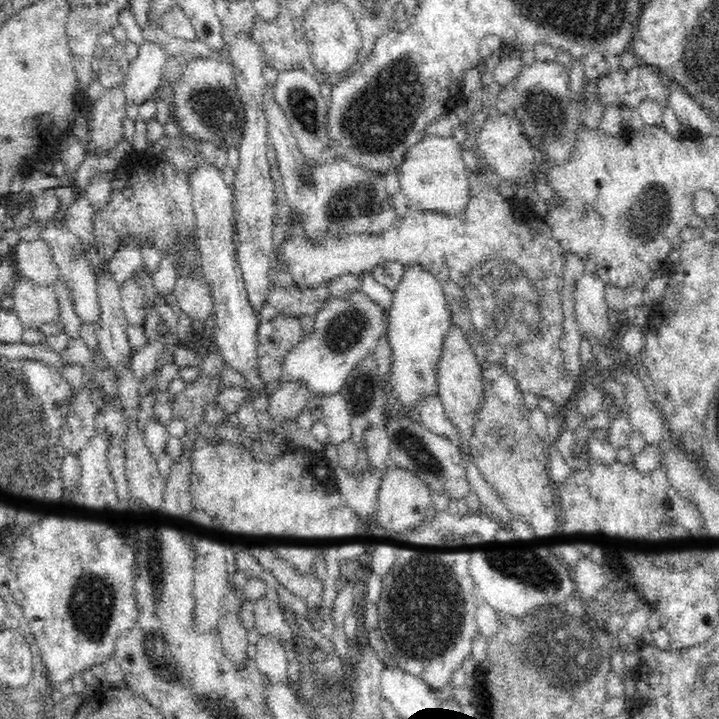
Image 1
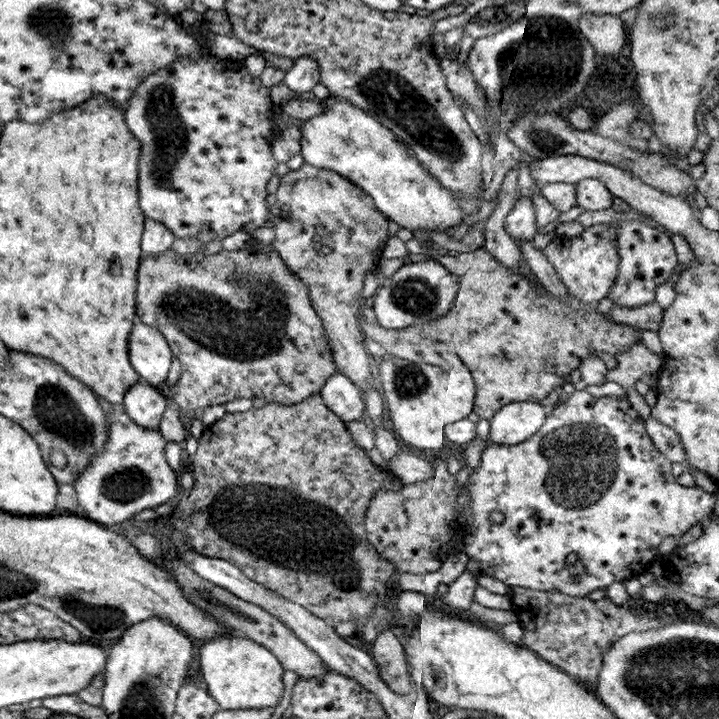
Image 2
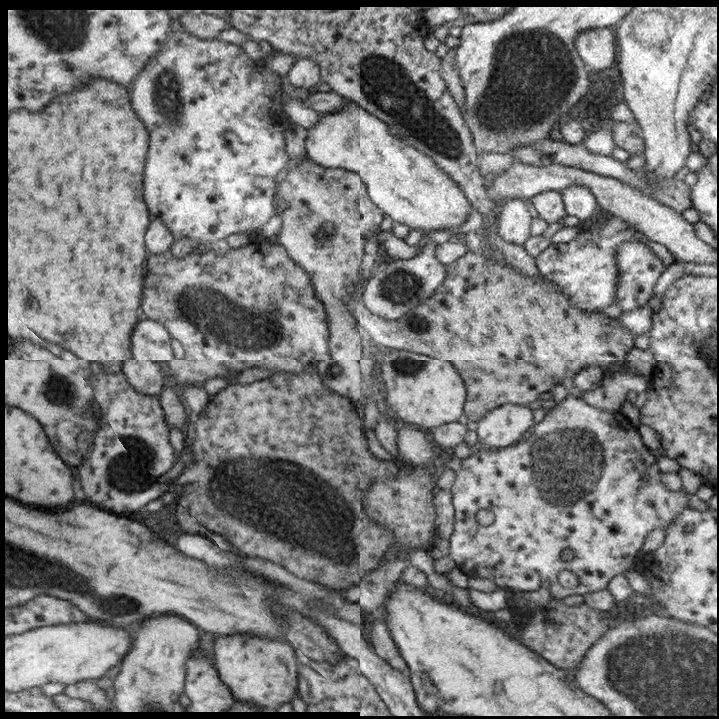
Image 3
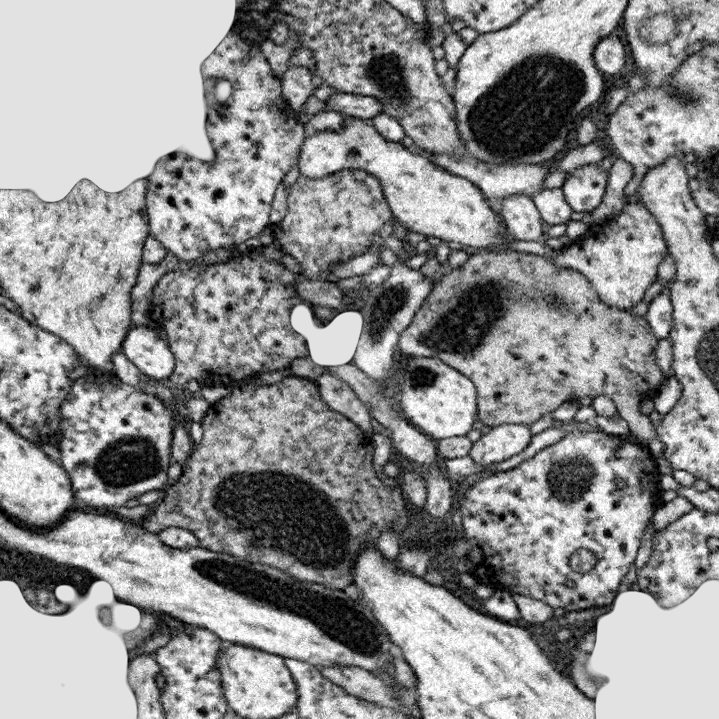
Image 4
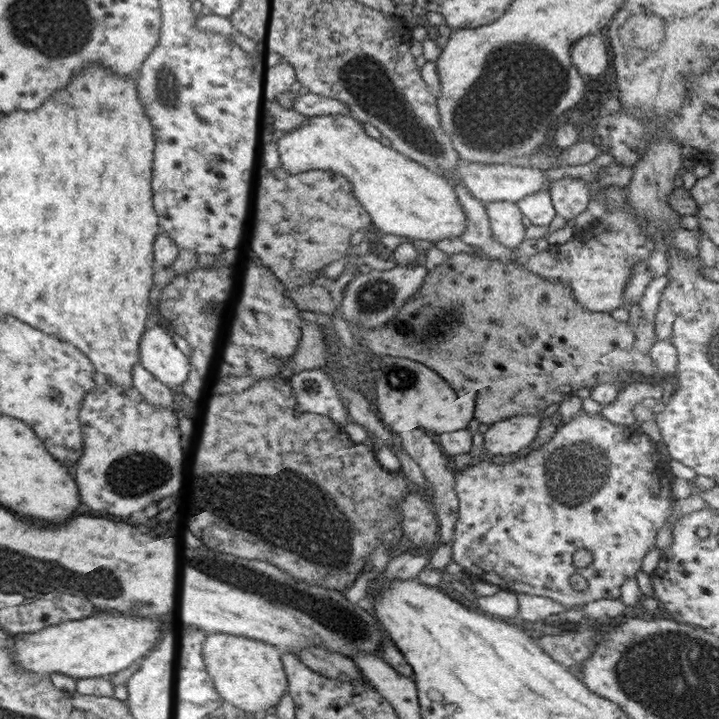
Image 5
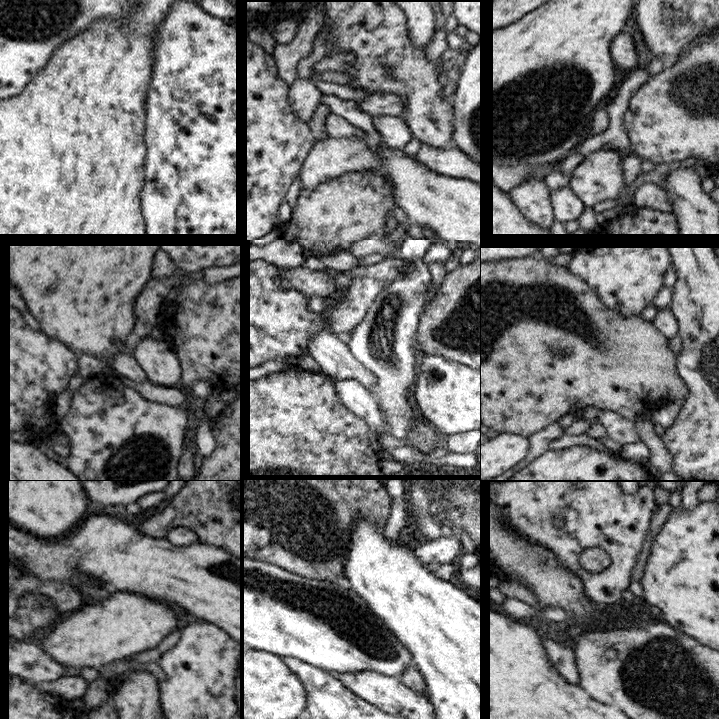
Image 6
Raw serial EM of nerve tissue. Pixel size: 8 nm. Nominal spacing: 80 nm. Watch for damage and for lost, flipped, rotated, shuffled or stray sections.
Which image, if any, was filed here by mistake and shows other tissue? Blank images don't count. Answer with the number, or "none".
1

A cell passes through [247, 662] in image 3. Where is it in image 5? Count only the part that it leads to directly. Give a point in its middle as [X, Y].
[248, 673]

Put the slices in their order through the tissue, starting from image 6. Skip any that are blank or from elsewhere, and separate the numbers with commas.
6, 4, 5, 3, 2

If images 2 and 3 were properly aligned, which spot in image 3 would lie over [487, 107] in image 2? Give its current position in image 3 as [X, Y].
[481, 95]

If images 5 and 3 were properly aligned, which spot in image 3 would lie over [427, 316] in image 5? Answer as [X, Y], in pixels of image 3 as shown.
[440, 313]

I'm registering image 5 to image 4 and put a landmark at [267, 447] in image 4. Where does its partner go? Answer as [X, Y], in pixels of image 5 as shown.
[242, 449]

